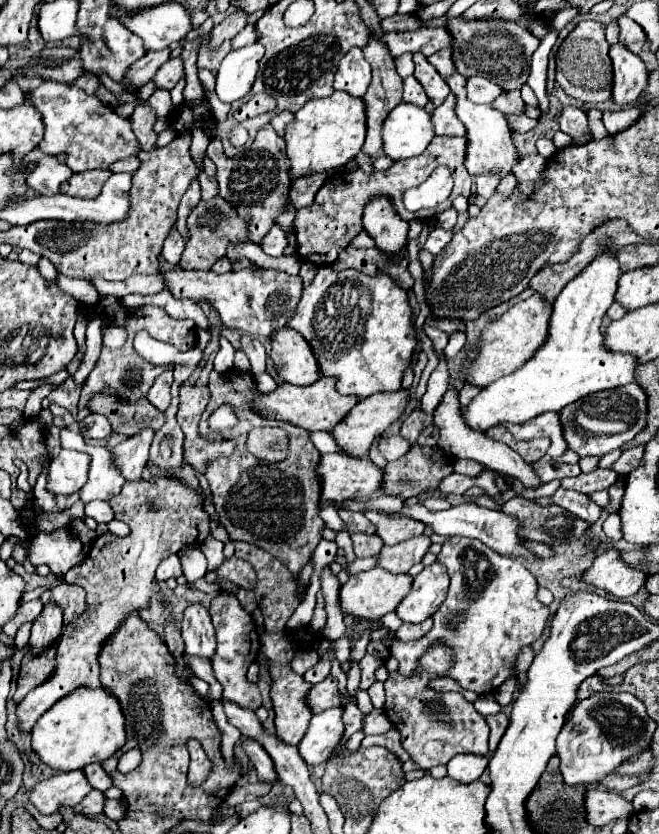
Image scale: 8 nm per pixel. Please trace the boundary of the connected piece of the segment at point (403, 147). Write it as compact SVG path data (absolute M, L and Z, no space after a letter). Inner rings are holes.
M400 103L390 111L388 119L384 121L384 153L394 161L416 157L424 153L434 135L436 133L432 115L424 107Z

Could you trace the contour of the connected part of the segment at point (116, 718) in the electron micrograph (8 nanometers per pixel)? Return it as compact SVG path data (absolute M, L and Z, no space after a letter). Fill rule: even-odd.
M80 687L72 695L54 703L32 727L32 749L52 769L74 771L88 763L102 763L126 743L124 713L118 699L104 687Z

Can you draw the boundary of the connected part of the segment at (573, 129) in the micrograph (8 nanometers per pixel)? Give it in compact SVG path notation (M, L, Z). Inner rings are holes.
M564 107L562 117L560 117L560 131L568 133L572 139L580 137L588 129L588 115L580 107Z

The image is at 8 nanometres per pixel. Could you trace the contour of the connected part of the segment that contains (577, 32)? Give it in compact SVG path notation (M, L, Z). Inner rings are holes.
M580 21L576 29L564 39L556 53L556 81L574 99L584 105L596 105L612 97L612 61L608 57L608 41L604 37L604 23Z

